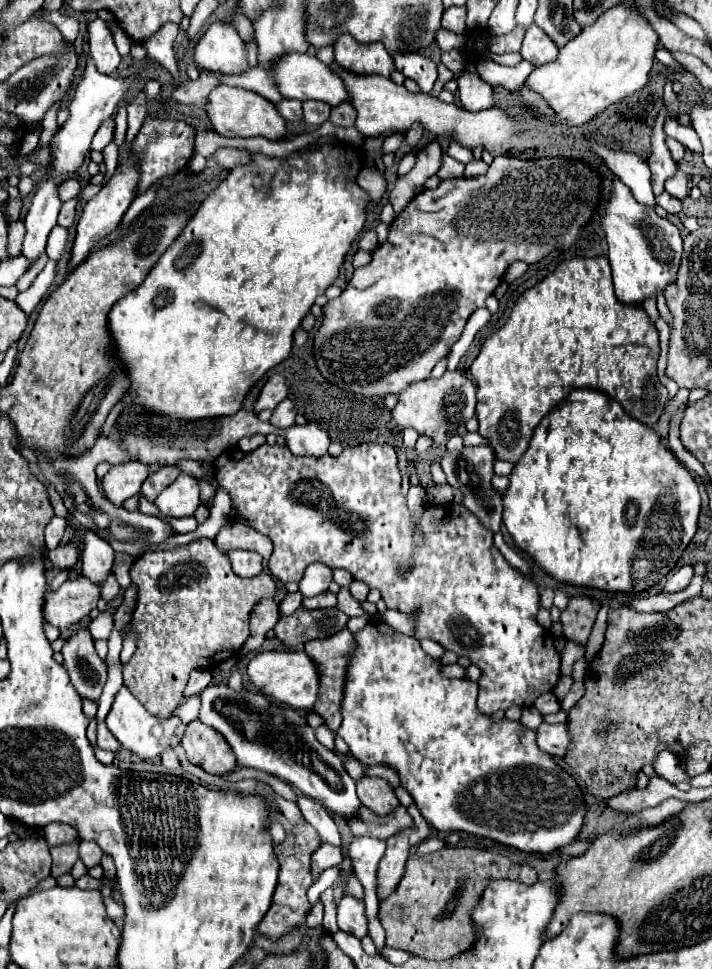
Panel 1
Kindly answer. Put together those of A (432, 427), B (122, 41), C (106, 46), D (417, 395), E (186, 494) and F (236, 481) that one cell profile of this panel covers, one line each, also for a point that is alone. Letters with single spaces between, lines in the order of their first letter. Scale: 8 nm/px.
A D
B
C
E
F

